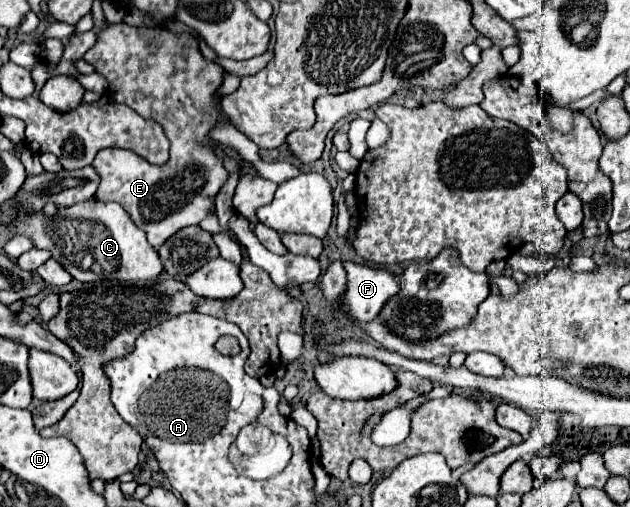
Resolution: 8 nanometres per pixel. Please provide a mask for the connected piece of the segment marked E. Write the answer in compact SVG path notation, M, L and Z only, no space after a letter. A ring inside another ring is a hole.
M109 24L107 28L99 30L95 46L87 50L83 60L95 66L95 72L99 72L109 80L109 94L117 102L131 106L143 118L159 122L163 126L165 136L169 136L171 150L169 150L169 160L163 166L151 166L145 158L139 158L139 154L121 148L99 150L93 162L97 174L101 176L95 198L103 202L119 202L127 210L135 226L145 230L149 244L157 250L177 230L199 224L215 208L213 198L227 180L227 170L223 168L221 160L209 148L201 146L201 142L213 144L211 140L207 140L207 132L213 128L217 120L227 118L219 110L219 106L215 106L215 90L221 86L225 70L217 62L203 58L197 40L191 34L185 32L175 34L163 28L147 28L147 26L133 28L125 24Z

